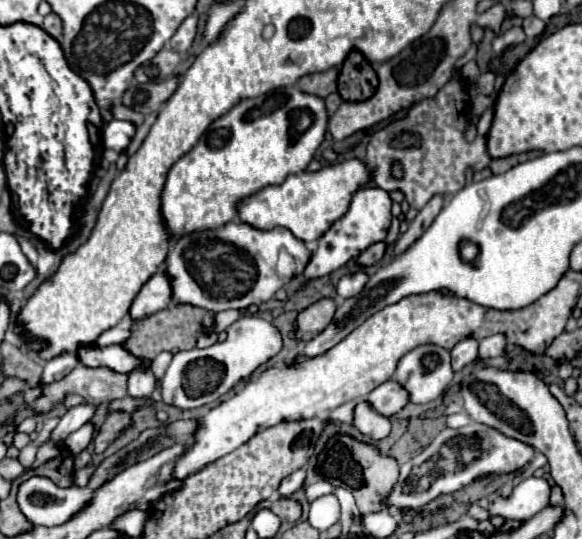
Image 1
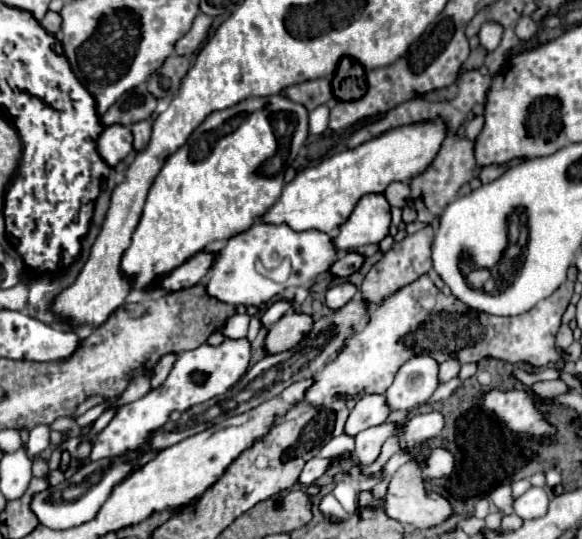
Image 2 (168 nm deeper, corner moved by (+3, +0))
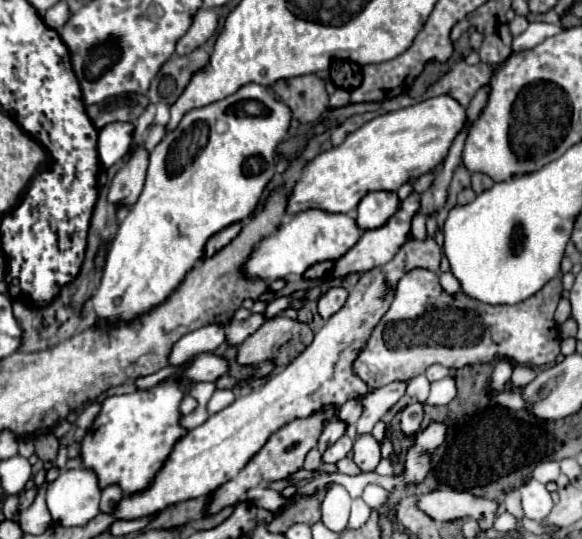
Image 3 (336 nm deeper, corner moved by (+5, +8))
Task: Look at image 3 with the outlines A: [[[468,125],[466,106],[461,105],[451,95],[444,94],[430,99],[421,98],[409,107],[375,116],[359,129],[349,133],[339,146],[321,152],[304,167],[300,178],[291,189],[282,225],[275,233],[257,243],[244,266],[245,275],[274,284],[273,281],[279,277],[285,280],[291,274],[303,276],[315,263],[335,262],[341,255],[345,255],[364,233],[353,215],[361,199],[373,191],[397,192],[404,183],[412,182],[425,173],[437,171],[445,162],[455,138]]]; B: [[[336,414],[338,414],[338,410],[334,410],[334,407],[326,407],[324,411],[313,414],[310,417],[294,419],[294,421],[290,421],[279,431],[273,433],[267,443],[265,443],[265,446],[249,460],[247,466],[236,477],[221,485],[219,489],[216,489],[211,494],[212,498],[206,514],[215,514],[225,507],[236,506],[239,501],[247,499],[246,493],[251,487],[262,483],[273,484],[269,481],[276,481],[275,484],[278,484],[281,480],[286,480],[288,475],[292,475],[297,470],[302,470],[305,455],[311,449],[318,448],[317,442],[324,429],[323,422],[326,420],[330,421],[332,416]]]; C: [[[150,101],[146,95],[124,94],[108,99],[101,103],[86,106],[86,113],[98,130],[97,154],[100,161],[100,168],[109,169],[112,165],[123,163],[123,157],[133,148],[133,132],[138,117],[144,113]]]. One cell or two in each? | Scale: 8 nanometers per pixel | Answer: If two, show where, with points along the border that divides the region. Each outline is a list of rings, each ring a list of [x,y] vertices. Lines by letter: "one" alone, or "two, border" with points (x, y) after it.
A: two, border (286, 213), (294, 213), (305, 208), (315, 207), (329, 212), (345, 212), (352, 215)
B: one
C: two, border (134, 124), (130, 121), (117, 120), (105, 124), (98, 130)

